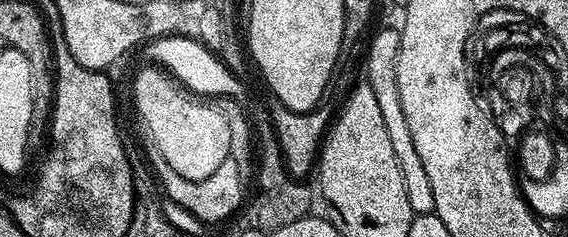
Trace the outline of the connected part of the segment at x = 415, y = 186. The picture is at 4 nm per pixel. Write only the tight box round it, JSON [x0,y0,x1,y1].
[366,28,436,216]

